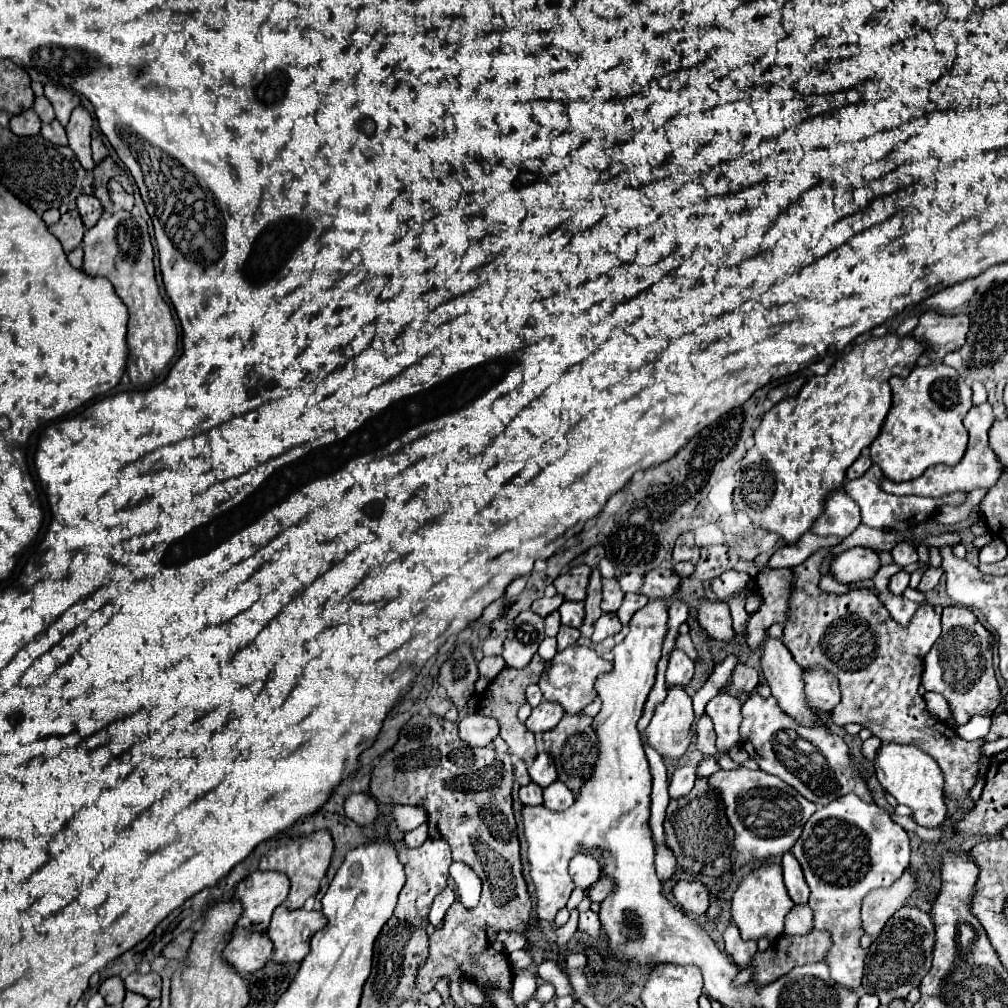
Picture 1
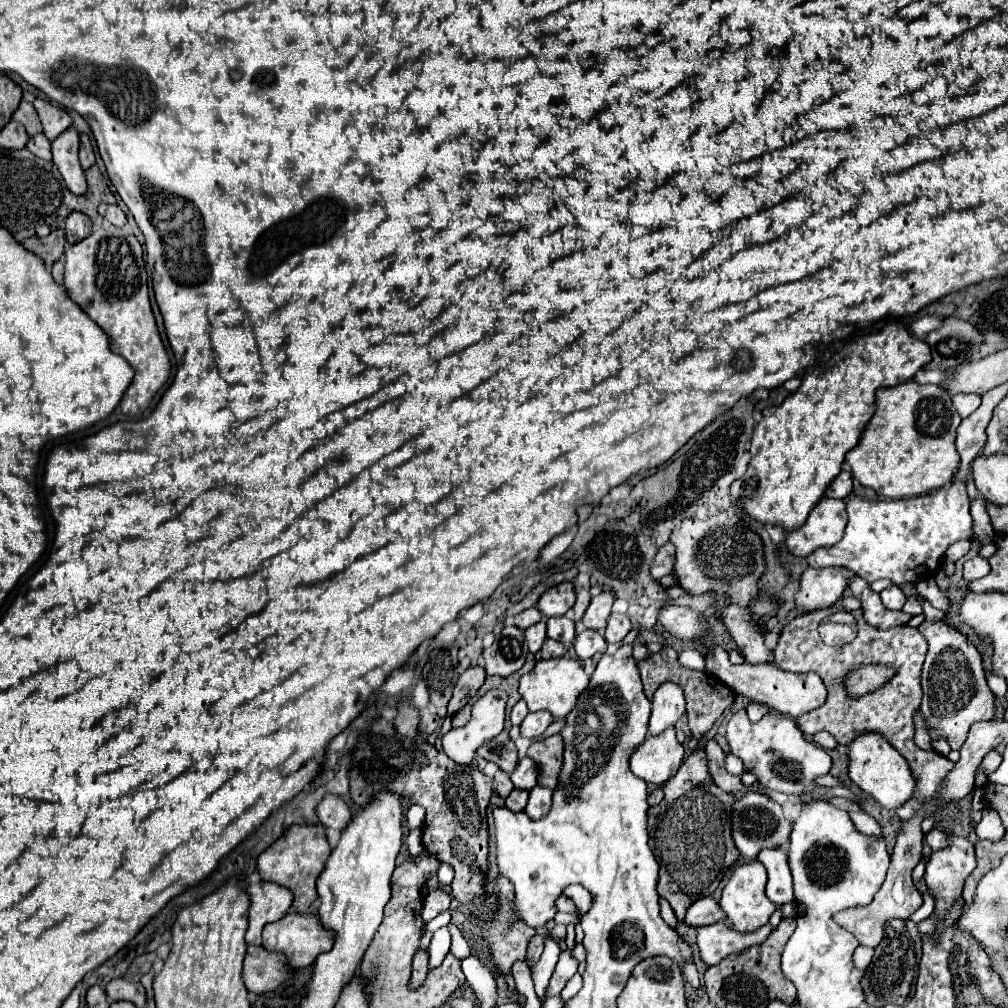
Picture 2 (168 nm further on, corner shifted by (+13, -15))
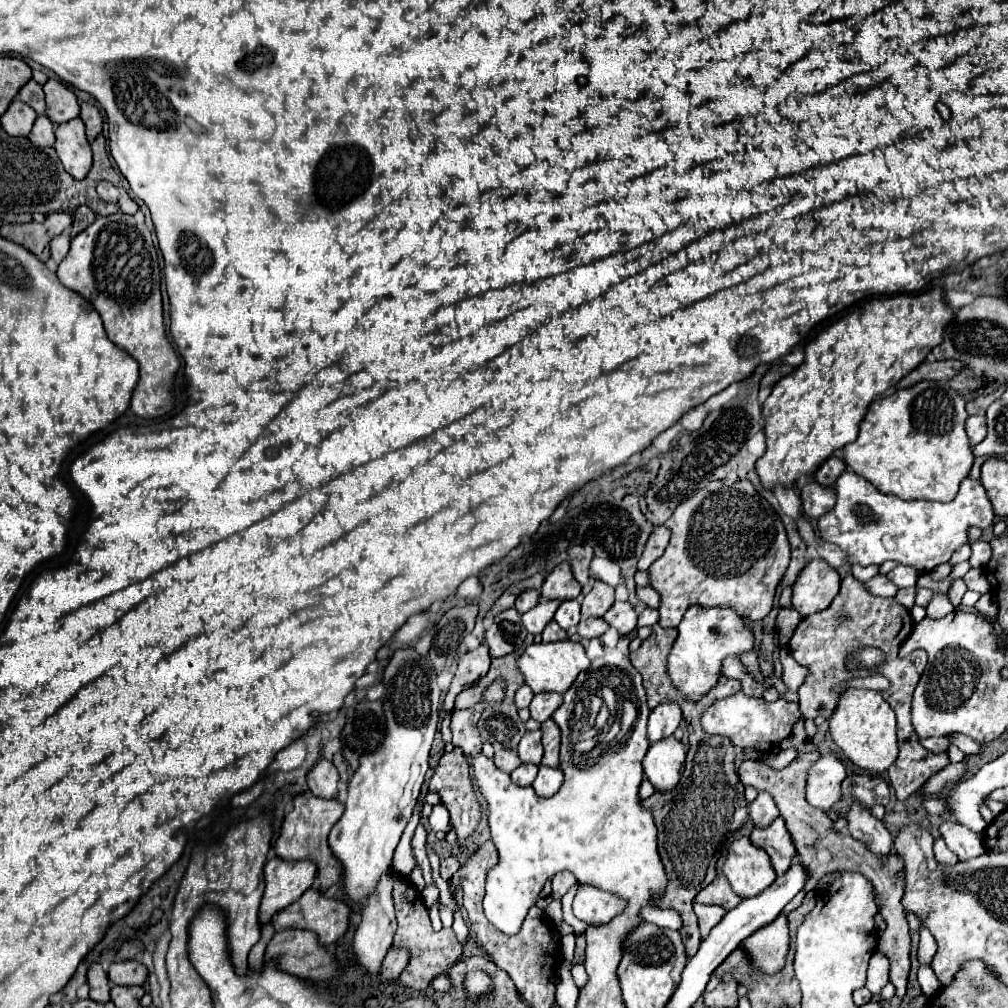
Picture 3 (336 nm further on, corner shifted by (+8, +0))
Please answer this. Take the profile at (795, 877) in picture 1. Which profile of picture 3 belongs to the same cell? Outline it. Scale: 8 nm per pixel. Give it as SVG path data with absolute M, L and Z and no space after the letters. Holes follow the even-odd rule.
M776 817L774 823L770 823L770 825L762 827L762 829L752 827L750 841L770 855L776 875L786 873L786 869L792 863L792 857L796 855L796 847L794 847L794 843L790 839L790 833L788 833L782 817Z

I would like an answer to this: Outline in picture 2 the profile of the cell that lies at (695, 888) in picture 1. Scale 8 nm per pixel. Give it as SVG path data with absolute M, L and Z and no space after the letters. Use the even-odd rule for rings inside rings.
M703 896L701 900L695 900L691 904L691 908L687 910L683 922L687 926L707 926L707 924L719 922L723 918L725 918L725 914L721 912L719 904L711 896Z

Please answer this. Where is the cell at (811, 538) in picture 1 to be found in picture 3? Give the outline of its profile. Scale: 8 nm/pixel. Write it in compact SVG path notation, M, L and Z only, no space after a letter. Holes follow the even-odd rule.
M844 471L838 477L838 481L834 483L834 491L836 491L834 509L830 509L830 513L826 513L818 519L820 537L828 543L838 545L846 553L846 557L850 557L850 561L854 561L856 565L862 565L862 567L882 565L884 561L898 561L904 565L914 565L920 573L930 573L940 563L948 563L952 553L960 545L968 543L968 529L970 527L986 529L994 521L994 511L992 511L988 497L986 497L984 487L980 485L980 481L972 481L970 477L962 481L956 499L948 501L948 503L904 501L896 495L886 495L886 493L880 493L870 481L866 481L864 477L860 477L852 471Z

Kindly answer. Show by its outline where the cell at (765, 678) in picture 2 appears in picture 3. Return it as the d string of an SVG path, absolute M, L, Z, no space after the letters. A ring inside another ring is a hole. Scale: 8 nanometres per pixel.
M786 649L780 651L780 661L782 661L782 667L784 667L782 681L786 683L786 687L788 687L790 691L798 691L800 685L802 685L802 681L806 679L806 669L804 669L802 665L798 665L798 663L794 661L794 657L792 657Z

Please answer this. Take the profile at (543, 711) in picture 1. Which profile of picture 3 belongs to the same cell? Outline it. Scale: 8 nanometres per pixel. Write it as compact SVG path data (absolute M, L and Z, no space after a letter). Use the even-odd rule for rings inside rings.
M542 691L538 695L534 695L532 703L530 703L530 713L532 719L544 723L546 719L552 717L552 713L562 705L562 695L554 693L554 691Z

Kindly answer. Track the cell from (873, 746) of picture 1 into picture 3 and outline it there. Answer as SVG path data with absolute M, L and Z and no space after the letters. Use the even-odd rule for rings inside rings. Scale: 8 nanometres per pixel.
M818 751L806 753L806 757L796 757L788 767L780 771L770 769L764 761L746 759L740 765L738 775L744 785L752 785L758 791L770 793L774 803L778 805L780 815L784 817L786 827L796 843L796 850L802 857L802 865L810 869L810 881L806 883L804 891L812 891L816 887L816 881L819 881L822 875L834 871L860 872L872 881L878 893L878 903L882 907L880 915L884 917L888 925L886 931L880 935L878 951L890 959L890 981L896 987L896 997L902 999L906 993L906 979L910 971L910 929L908 929L908 921L906 921L904 907L902 907L902 895L906 887L902 859L897 854L890 854L886 858L886 863L882 863L882 860L880 861L880 858L872 854L861 841L834 831L833 822L820 809L810 809L804 795L806 795L806 773L814 759L818 759Z

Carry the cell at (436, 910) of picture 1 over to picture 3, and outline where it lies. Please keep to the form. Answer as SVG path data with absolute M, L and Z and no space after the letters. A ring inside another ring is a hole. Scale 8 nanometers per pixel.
M450 855L450 857L446 857L446 859L442 859L442 867L440 867L440 873L442 873L442 879L450 879L456 871L460 869L460 861L458 861L458 857L456 855Z

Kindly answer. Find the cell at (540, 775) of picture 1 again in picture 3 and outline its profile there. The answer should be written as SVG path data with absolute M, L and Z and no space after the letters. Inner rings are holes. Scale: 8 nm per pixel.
M528 731L520 739L520 743L518 743L518 757L522 759L522 763L540 765L540 759L542 759L542 753L544 753L540 737L542 737L540 731Z

